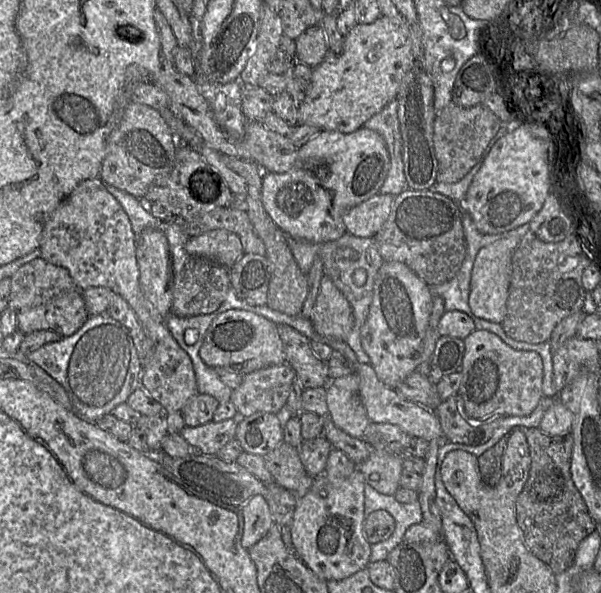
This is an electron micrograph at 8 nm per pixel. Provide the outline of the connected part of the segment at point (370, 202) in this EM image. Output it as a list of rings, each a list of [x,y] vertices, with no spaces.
[[[378,193],[349,209],[343,216],[346,233],[374,237],[388,219],[395,196]]]

